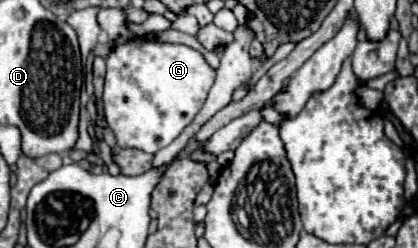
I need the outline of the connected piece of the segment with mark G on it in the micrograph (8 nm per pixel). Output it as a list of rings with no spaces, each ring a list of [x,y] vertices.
[[[131,39],[127,43],[119,43],[111,49],[105,75],[103,89],[103,113],[109,129],[115,133],[115,141],[119,149],[141,149],[145,153],[157,153],[165,145],[173,143],[181,129],[193,121],[193,117],[201,111],[207,93],[215,81],[215,69],[209,67],[205,57],[185,45],[161,43],[157,39]]]

